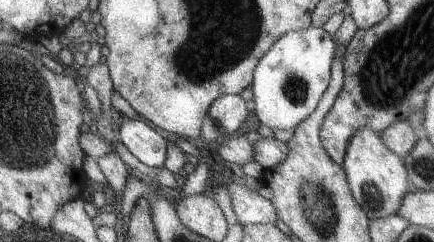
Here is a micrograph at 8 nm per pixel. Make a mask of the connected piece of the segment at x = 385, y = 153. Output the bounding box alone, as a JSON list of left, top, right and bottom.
[344,128,412,220]

